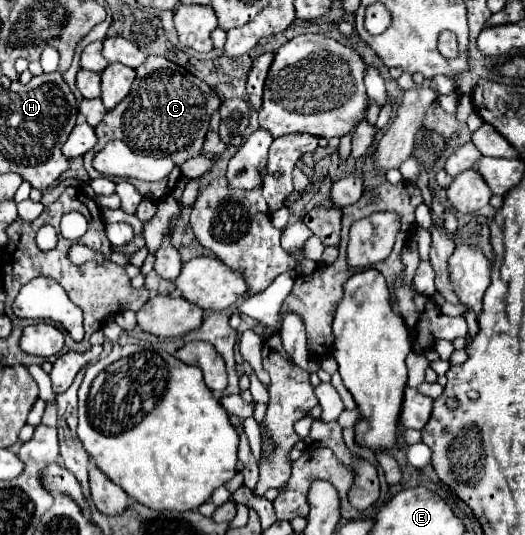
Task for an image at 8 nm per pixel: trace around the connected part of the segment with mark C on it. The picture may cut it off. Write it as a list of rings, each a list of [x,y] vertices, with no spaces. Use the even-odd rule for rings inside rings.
[[[148,57],[146,63],[142,63],[136,69],[136,73],[138,75],[128,97],[120,105],[116,105],[112,111],[108,111],[106,117],[96,127],[98,143],[96,143],[96,149],[90,149],[84,155],[84,169],[88,171],[90,179],[102,177],[102,173],[94,169],[92,159],[98,153],[98,149],[102,149],[112,139],[126,141],[130,143],[134,151],[146,151],[146,155],[152,155],[152,157],[170,157],[176,163],[176,167],[168,177],[164,177],[164,181],[158,181],[158,183],[132,181],[132,185],[138,189],[142,197],[160,199],[174,191],[182,175],[180,165],[186,159],[196,157],[200,153],[204,135],[208,131],[210,115],[214,109],[220,107],[220,99],[210,85],[200,81],[196,75],[192,75],[184,67],[168,61],[166,57]]]

